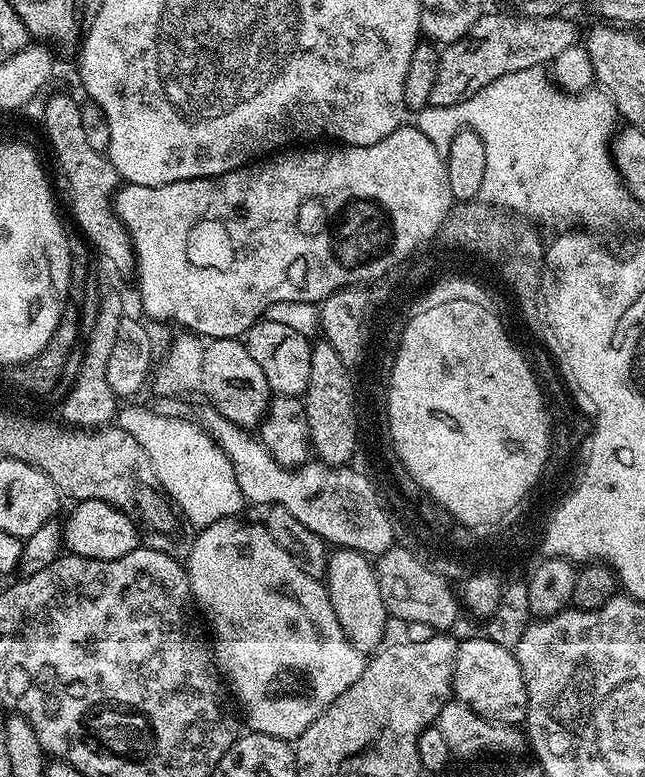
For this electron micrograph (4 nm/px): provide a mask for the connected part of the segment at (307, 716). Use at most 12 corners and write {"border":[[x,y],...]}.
{"border":[[263,523],[186,559],[251,731],[292,742],[362,678],[327,587]]}

